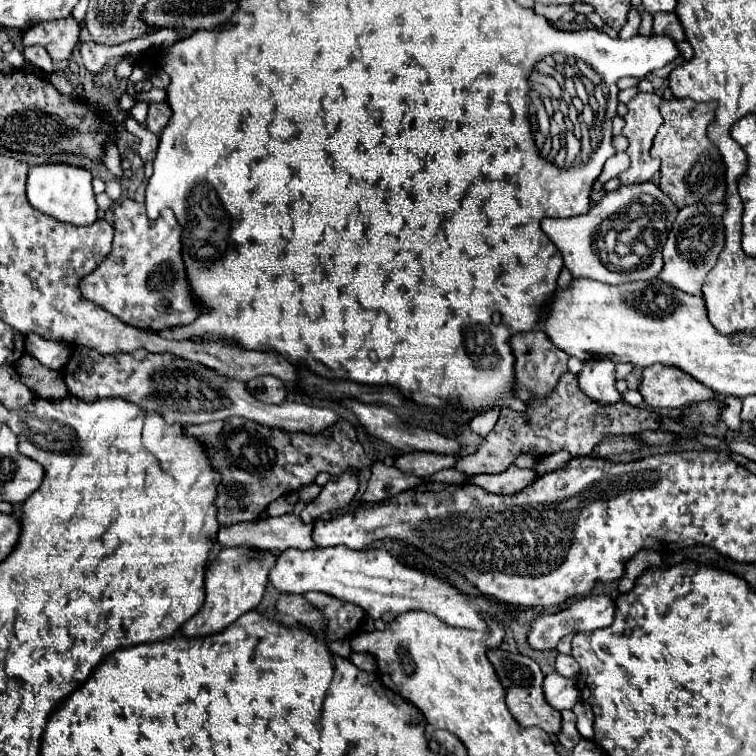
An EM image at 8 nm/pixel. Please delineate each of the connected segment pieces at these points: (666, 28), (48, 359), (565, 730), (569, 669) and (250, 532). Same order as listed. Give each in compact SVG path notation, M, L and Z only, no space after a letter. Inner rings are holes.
M671 12L653 14L653 34L669 36L675 42L685 40L685 34L683 34L683 28L679 24L679 18L675 14L671 14Z
M25 336L25 350L51 370L63 370L73 352L67 344L41 340L41 336Z
M571 710L561 712L561 732L557 734L557 738L567 750L573 750L575 744L581 740L581 734L575 728L575 714Z
M557 654L557 672L565 678L575 680L577 674L579 674L579 664L569 654Z
M283 514L277 518L263 516L251 522L241 522L241 524L231 524L231 526L219 526L215 544L221 548L235 548L235 546L245 546L245 548L275 548L275 550L285 550L285 548L299 548L299 550L309 550L315 548L311 540L311 528L313 524L303 524L299 516L295 514Z

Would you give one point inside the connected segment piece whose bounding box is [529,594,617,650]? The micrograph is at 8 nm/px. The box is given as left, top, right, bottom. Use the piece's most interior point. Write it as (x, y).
(593, 612)

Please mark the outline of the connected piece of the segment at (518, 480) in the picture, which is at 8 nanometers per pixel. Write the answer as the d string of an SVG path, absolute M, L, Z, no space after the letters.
M509 466L505 472L501 474L477 474L477 476L469 476L469 484L475 484L491 494L513 494L519 492L521 488L533 484L537 472L535 470L523 470L517 466Z

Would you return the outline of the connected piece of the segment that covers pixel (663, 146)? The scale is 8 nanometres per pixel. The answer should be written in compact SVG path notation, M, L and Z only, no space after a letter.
M663 100L661 116L663 126L657 130L653 140L651 156L661 160L661 184L659 188L673 200L677 208L691 204L715 204L725 198L725 166L717 148L709 142L705 128L715 116L715 102L693 102L685 100Z

